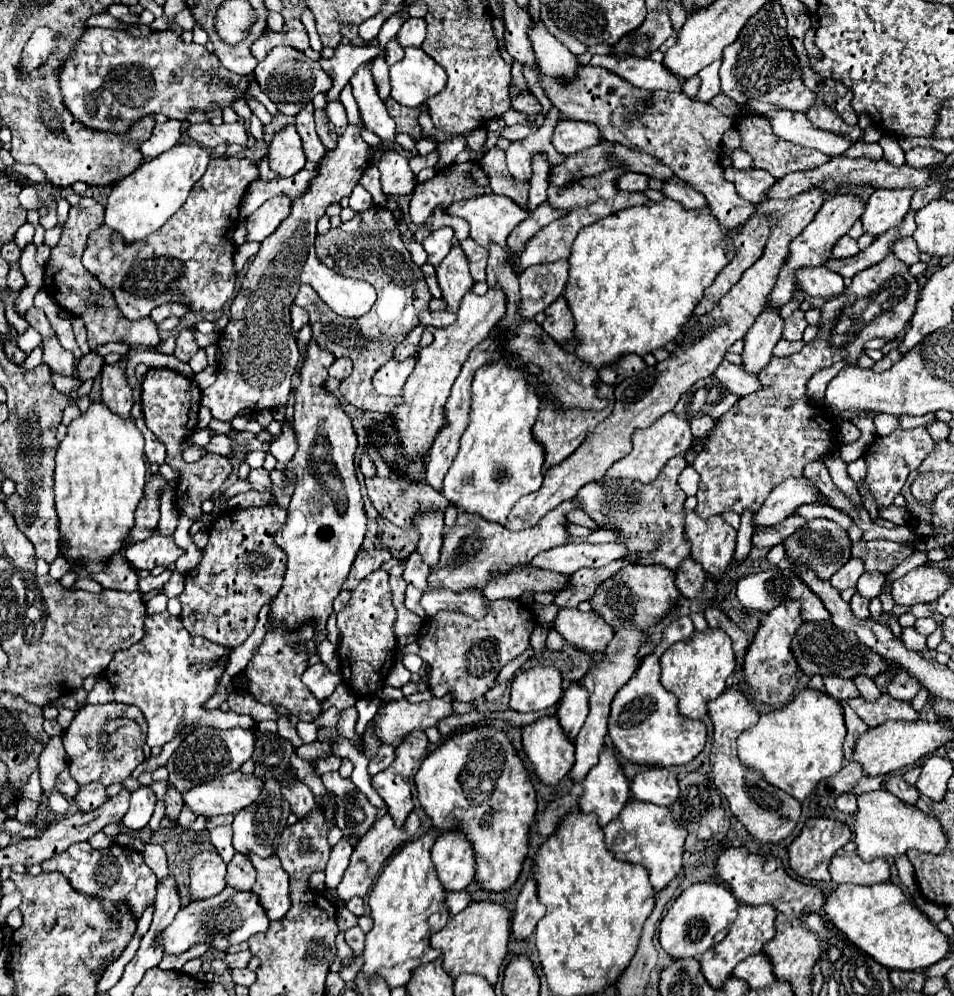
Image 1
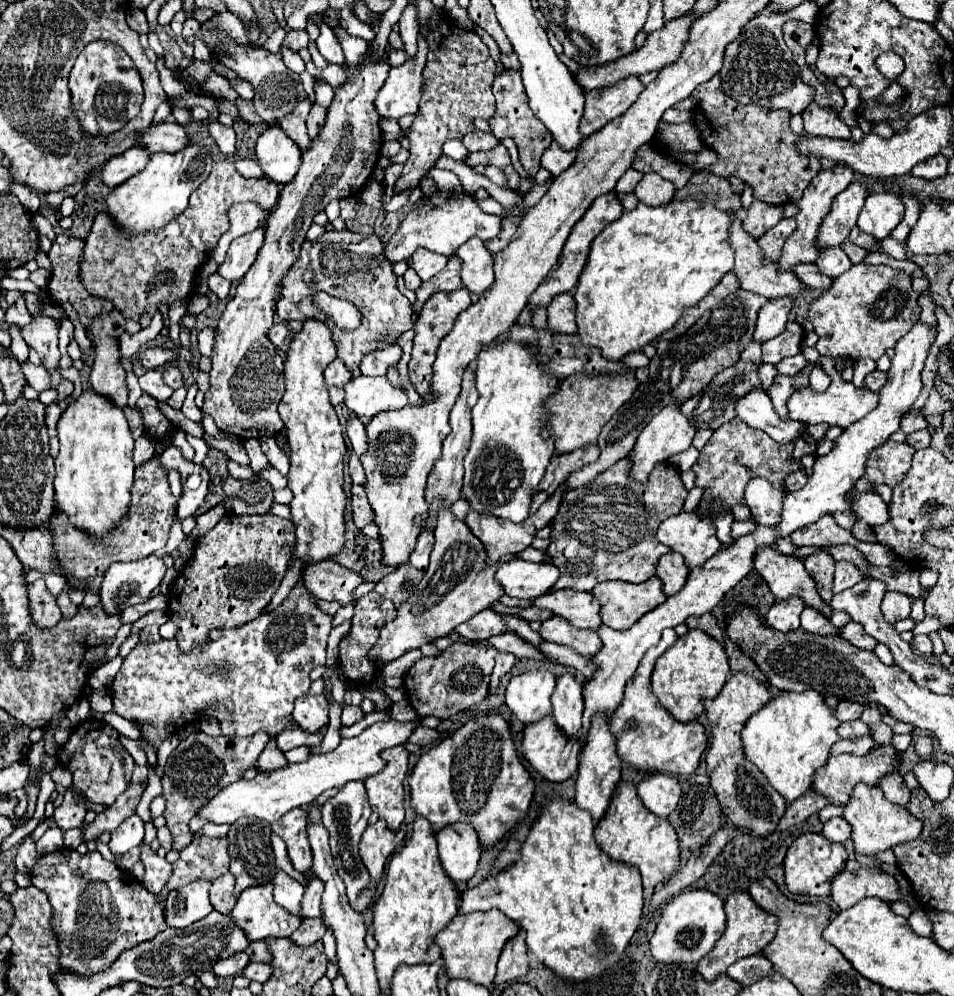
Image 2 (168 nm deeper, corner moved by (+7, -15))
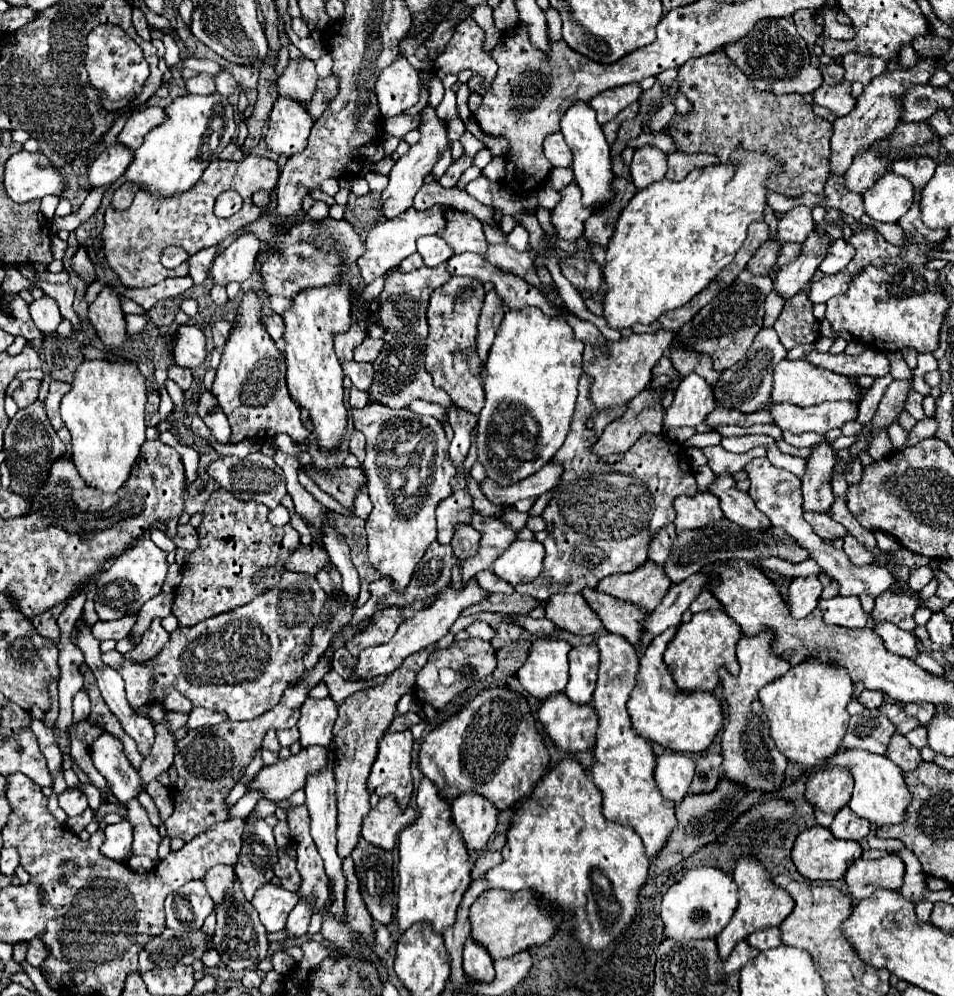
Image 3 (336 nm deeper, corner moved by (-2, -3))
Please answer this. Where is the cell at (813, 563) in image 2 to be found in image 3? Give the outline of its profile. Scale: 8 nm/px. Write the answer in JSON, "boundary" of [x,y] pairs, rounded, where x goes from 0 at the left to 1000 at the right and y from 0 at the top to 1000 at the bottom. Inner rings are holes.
{"boundary":[[[858,577],[858,581],[863,585],[861,601],[871,601],[871,599],[877,599],[879,597],[879,587],[875,585],[875,581],[871,581],[869,577]]]}

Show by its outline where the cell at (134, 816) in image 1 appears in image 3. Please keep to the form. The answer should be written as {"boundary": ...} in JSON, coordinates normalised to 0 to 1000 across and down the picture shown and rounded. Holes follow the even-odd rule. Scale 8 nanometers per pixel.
{"boundary":[[[131,822],[127,826],[112,828],[110,830],[110,846],[106,848],[106,856],[112,862],[131,866],[131,862],[137,856],[137,842],[139,842],[137,826],[133,826]]]}

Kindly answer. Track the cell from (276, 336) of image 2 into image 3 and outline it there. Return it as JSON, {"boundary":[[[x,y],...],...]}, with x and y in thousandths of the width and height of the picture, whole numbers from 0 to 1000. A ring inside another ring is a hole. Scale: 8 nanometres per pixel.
{"boundary":[[[286,314],[286,316],[278,318],[276,324],[278,324],[278,330],[280,330],[280,334],[284,336],[286,342],[290,342],[290,340],[297,338],[297,320],[295,320],[295,316]]]}

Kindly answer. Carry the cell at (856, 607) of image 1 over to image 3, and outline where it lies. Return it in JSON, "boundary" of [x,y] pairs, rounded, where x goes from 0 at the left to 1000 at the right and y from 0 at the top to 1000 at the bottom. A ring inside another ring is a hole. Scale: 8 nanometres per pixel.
{"boundary":[[[921,626],[921,630],[917,630],[917,636],[926,642],[928,650],[938,658],[944,658],[951,662],[959,662],[963,658],[961,640],[955,634],[947,634],[936,626]]]}

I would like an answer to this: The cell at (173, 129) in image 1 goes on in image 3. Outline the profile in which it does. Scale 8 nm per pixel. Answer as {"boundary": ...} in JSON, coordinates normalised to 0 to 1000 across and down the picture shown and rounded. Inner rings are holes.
{"boundary":[[[125,144],[114,146],[93,166],[93,186],[106,188],[106,186],[112,186],[116,182],[123,182],[129,176],[129,172],[133,170],[133,164],[137,164],[137,156],[139,154],[125,148]]]}

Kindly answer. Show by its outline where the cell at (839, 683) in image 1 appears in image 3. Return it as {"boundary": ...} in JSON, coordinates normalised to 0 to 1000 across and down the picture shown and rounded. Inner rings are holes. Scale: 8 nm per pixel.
{"boundary":[[[907,692],[898,700],[898,704],[903,708],[907,708],[907,710],[923,710],[926,708],[926,694],[911,694],[911,692]]]}

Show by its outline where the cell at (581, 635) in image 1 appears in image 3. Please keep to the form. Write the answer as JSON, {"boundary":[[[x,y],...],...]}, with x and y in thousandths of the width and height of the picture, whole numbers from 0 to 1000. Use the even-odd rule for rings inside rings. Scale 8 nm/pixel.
{"boundary":[[[607,595],[580,597],[571,605],[571,619],[580,623],[582,630],[603,638],[622,638],[632,630],[626,615],[617,609],[617,605]]]}

